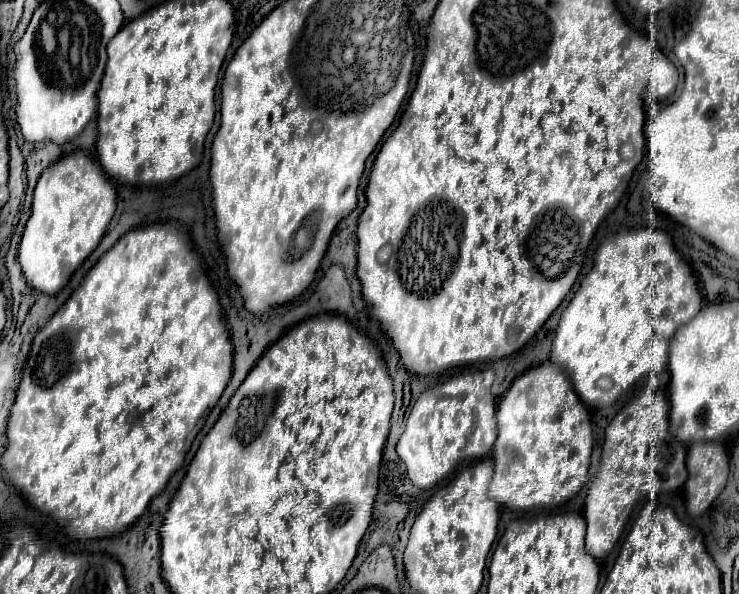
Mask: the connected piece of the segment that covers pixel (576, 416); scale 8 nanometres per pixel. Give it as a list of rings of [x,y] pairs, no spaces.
[[[544,362],[536,368],[530,368],[522,376],[518,376],[512,382],[512,388],[508,388],[506,396],[502,398],[498,406],[498,440],[494,444],[494,478],[490,482],[490,498],[498,504],[512,508],[512,510],[524,510],[534,506],[556,506],[560,502],[566,502],[574,498],[580,488],[588,480],[588,466],[590,466],[590,454],[592,454],[592,422],[586,406],[580,402],[578,394],[572,390],[572,382],[568,382],[568,376],[564,370],[560,370],[552,362]]]

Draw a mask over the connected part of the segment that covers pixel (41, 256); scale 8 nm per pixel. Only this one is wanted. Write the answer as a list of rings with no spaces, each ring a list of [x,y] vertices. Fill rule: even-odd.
[[[78,150],[48,166],[34,188],[32,214],[18,250],[28,284],[44,294],[58,294],[102,240],[114,210],[116,190],[94,156]]]

